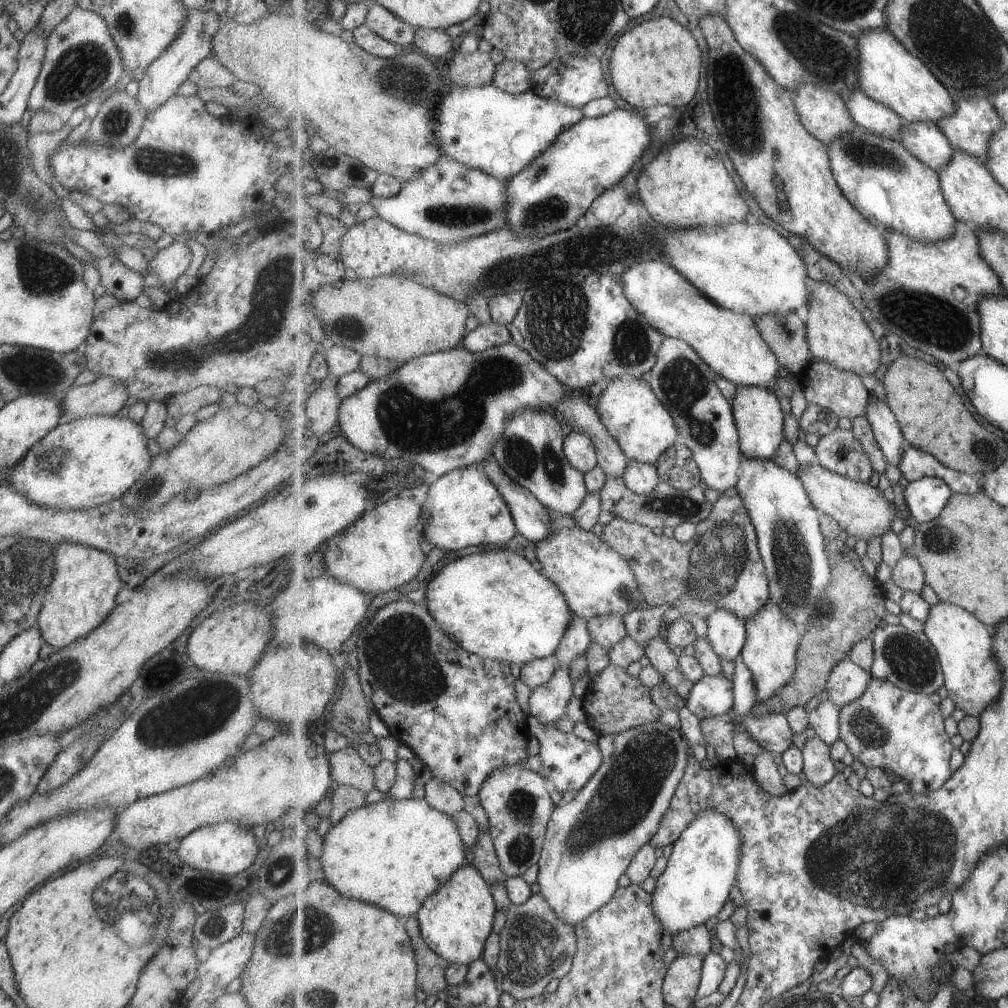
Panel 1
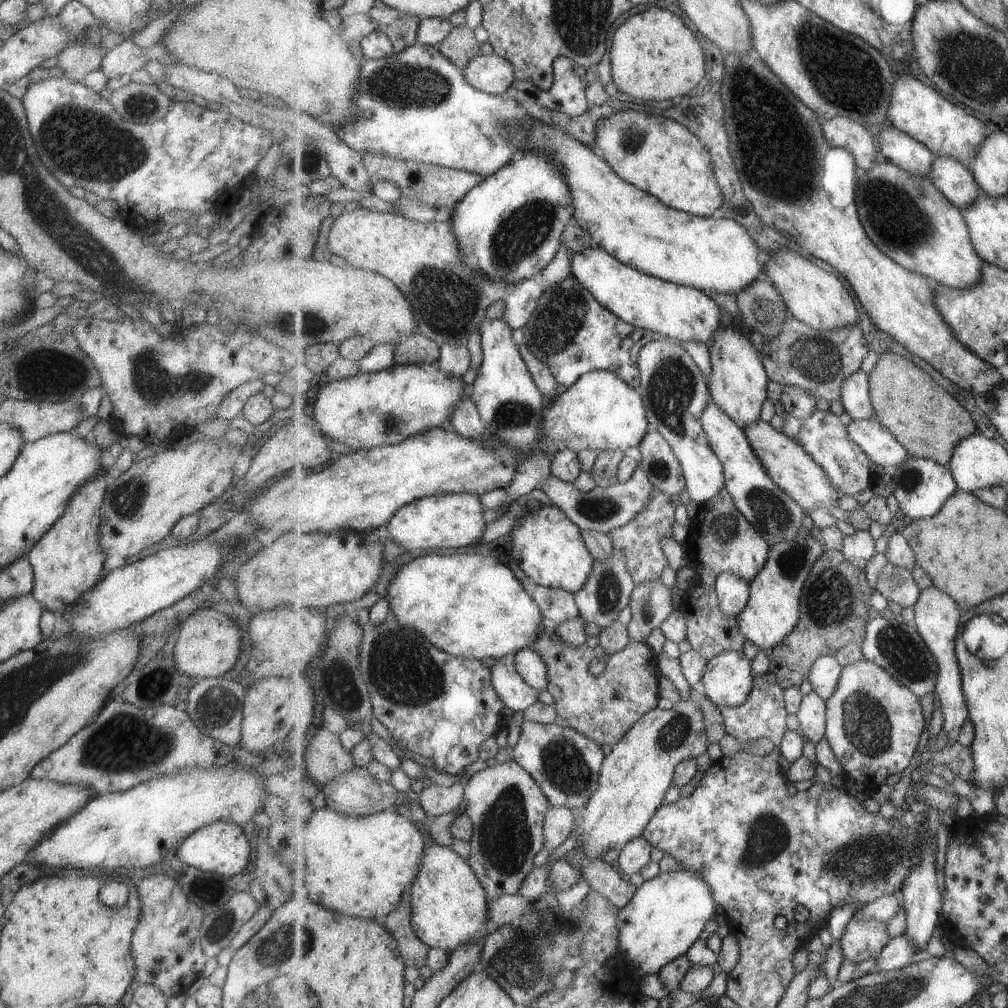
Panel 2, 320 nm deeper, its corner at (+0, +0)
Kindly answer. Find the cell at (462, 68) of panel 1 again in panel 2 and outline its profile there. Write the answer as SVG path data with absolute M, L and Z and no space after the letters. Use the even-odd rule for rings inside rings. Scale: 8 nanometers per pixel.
M465 24L454 27L451 34L440 44L440 51L462 70L481 50L473 29Z

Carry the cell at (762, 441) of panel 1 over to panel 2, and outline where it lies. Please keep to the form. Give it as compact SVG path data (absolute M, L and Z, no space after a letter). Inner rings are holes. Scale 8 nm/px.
M721 327L710 354L713 362L713 372L709 377L711 398L741 429L751 426L760 419L764 402L768 399L770 378L761 352L741 332Z

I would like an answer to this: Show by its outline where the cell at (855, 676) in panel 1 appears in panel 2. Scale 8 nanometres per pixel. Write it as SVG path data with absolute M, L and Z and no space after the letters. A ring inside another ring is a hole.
M823 655L812 666L810 682L812 688L826 701L832 698L840 686L845 666L835 655Z

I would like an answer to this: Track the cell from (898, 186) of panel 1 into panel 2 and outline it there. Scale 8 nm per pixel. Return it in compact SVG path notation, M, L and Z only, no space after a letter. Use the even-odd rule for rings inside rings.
M889 160L876 164L870 171L860 171L858 174L856 195L860 219L868 235L884 253L896 260L897 264L929 277L935 284L972 289L982 279L984 260L973 244L964 213L937 188L931 177L909 172Z

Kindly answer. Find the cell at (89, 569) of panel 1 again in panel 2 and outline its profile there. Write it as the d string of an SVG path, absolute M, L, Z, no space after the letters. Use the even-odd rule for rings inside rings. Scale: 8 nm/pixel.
M99 474L81 484L81 488L73 492L71 500L67 502L55 524L27 552L26 560L33 574L30 594L43 609L53 612L58 618L63 616L69 604L73 606L79 596L89 592L89 588L93 588L103 578L103 563L106 557L99 544L99 524L107 487L104 479L106 475Z

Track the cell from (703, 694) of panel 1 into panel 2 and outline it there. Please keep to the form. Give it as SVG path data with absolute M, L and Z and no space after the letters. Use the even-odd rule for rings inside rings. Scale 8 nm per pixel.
M725 650L708 662L703 678L706 696L720 708L741 706L754 687L754 670L748 656L737 650Z

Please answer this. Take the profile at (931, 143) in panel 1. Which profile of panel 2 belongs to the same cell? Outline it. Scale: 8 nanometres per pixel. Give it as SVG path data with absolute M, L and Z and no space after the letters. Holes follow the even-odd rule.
M939 155L934 160L930 177L960 209L969 208L981 189L969 166L945 155Z

